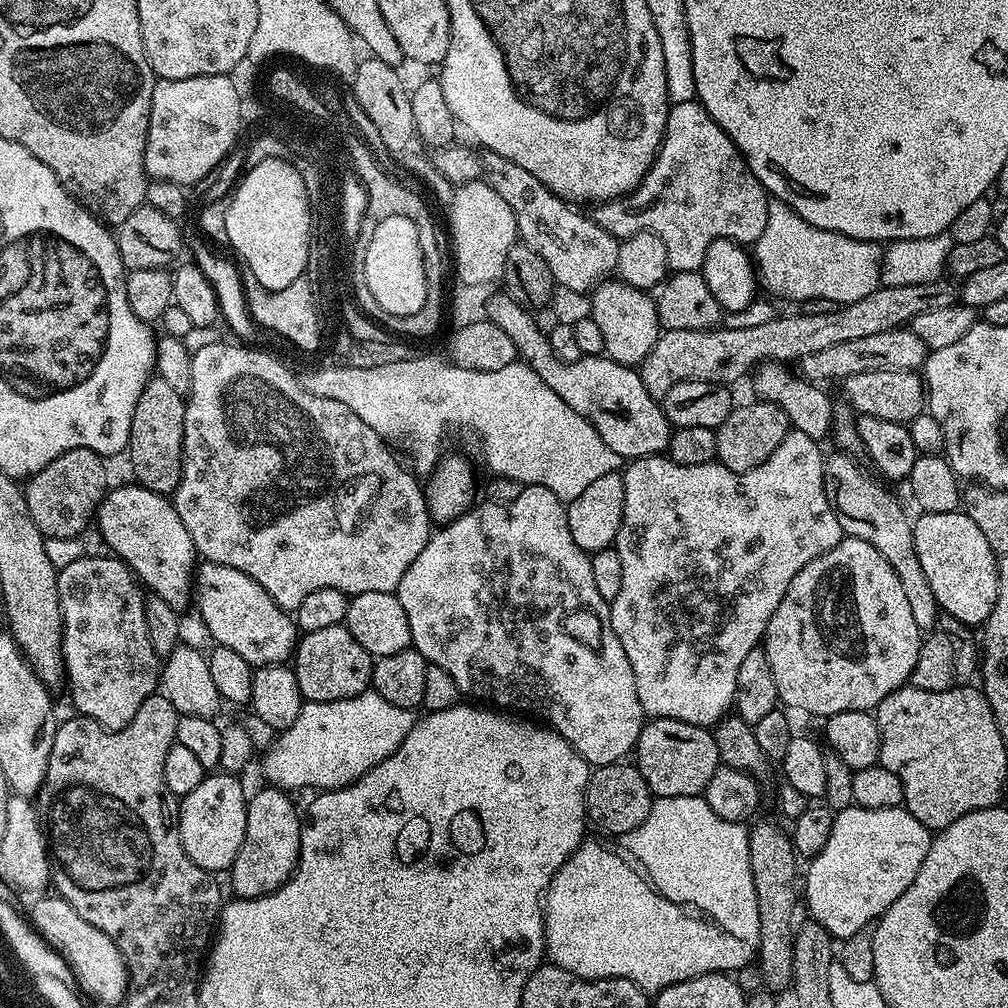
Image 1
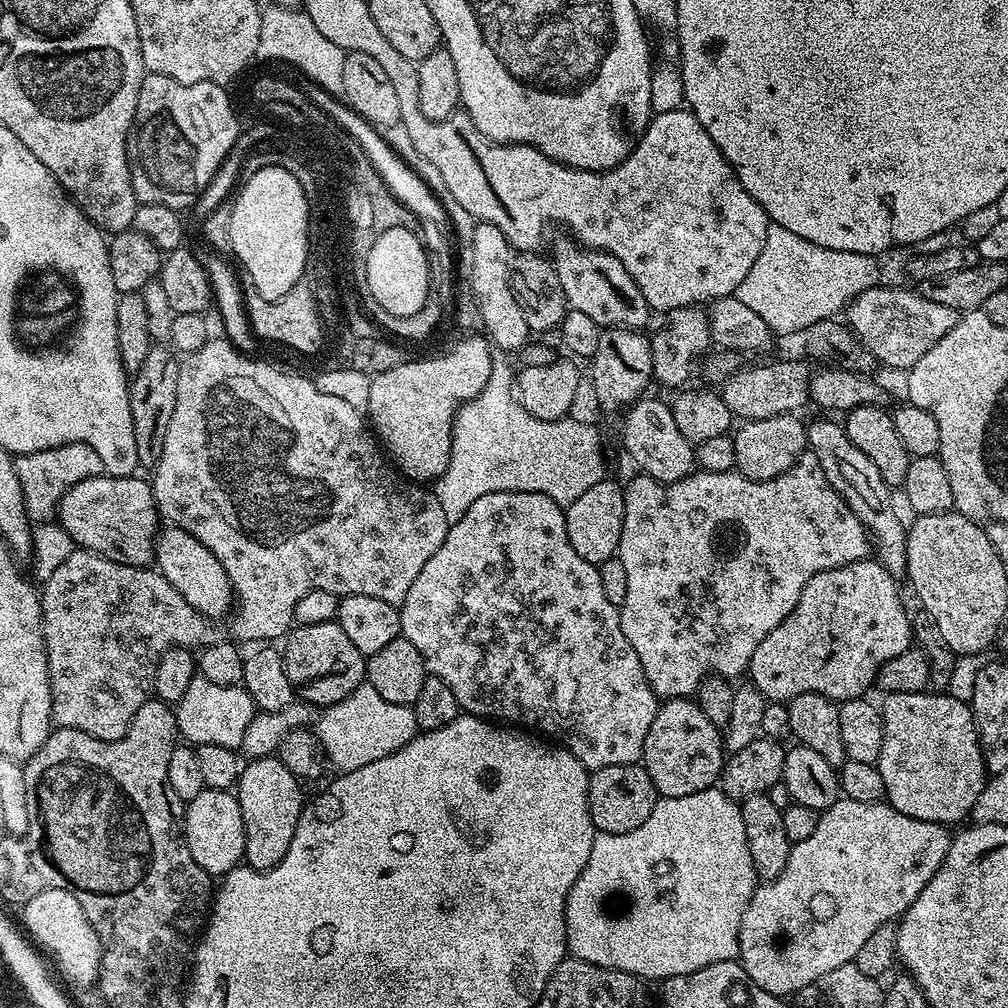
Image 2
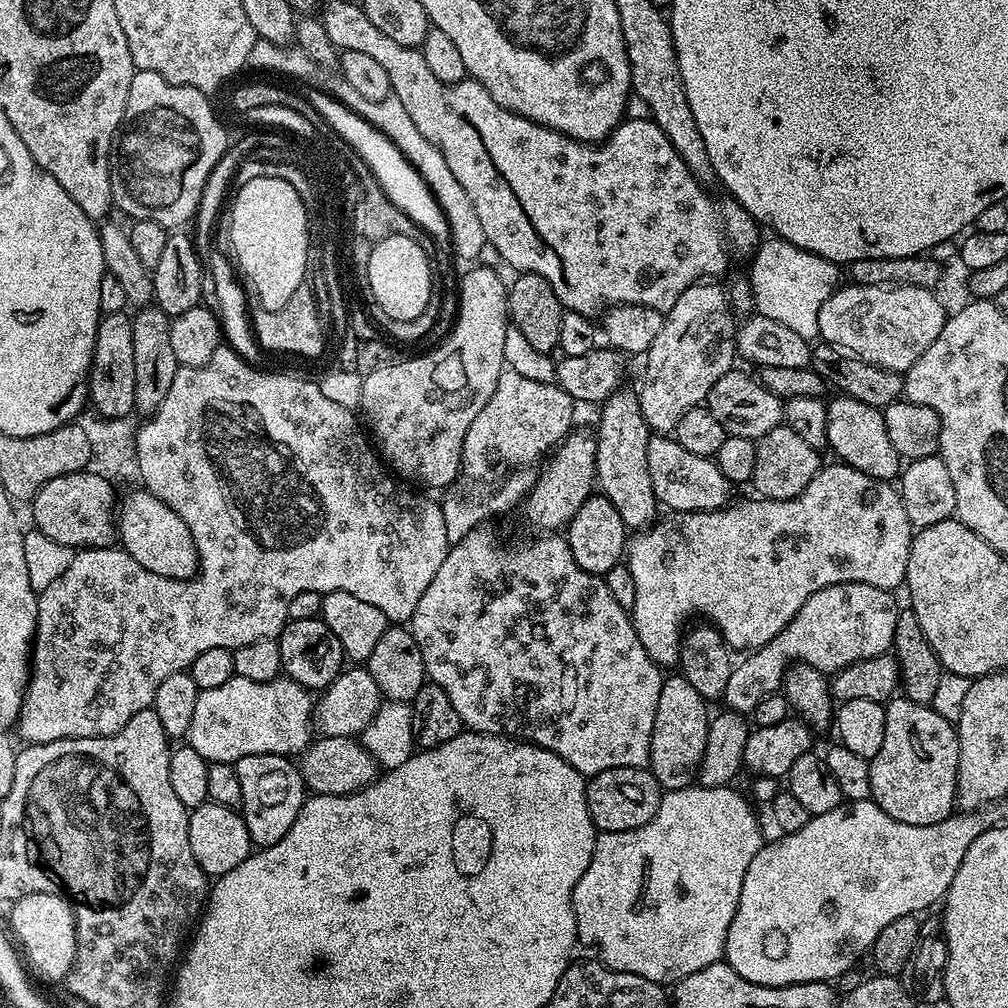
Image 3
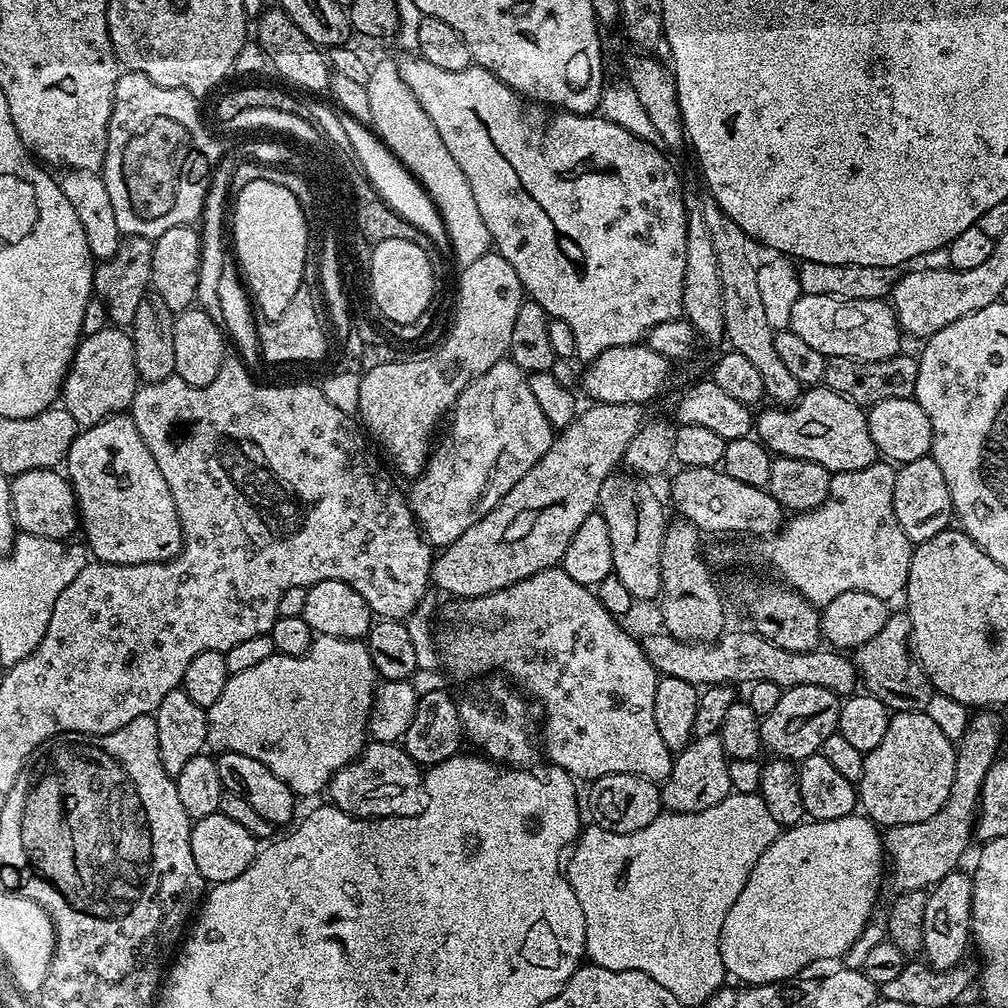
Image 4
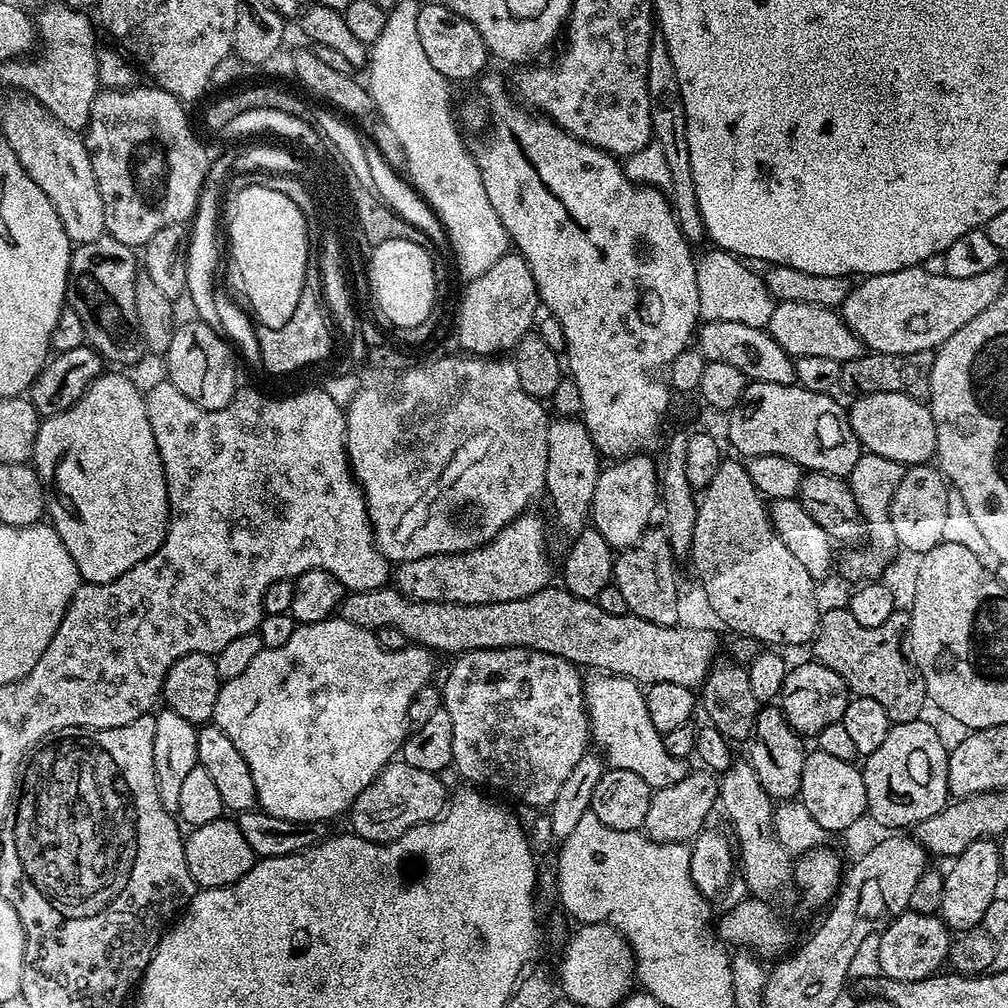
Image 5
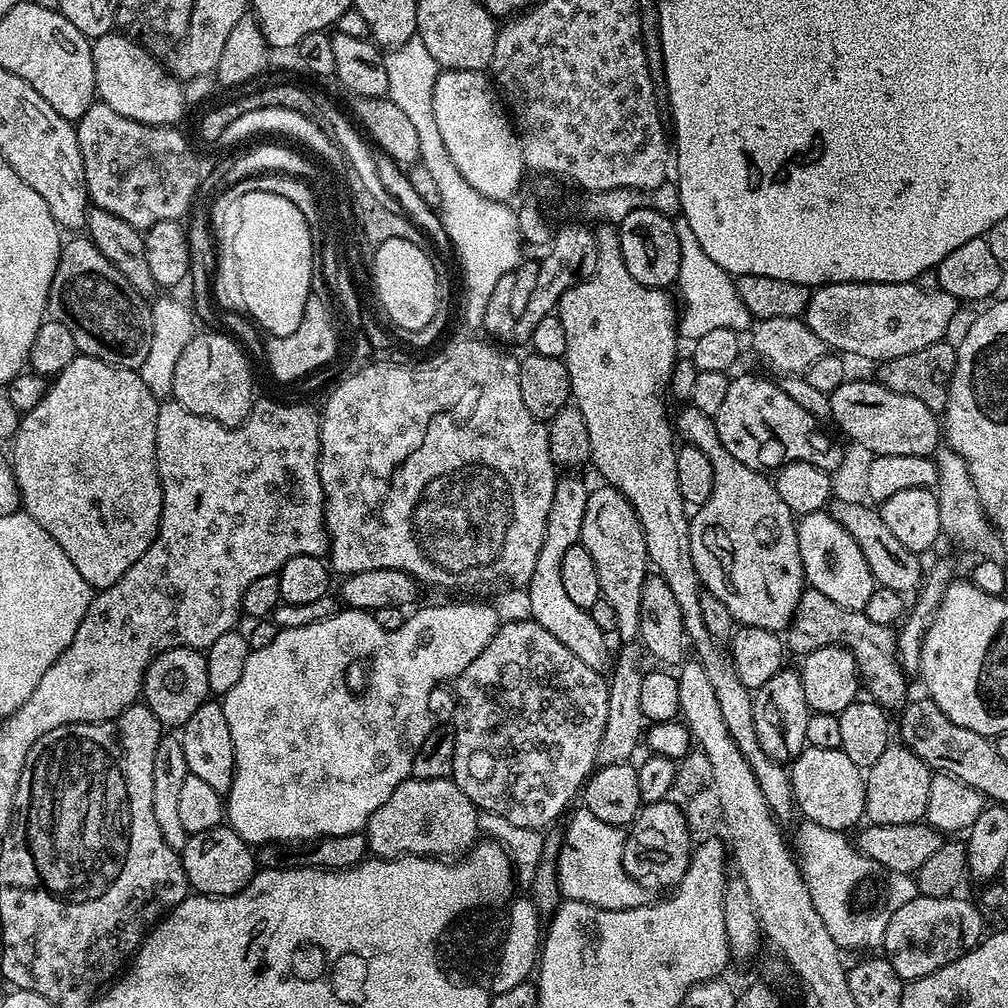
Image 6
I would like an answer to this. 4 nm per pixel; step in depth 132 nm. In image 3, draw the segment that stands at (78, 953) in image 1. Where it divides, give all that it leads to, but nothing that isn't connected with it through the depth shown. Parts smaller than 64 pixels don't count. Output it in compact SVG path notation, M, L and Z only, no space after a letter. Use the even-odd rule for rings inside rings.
M41 892L21 895L17 900L20 901L12 908L11 935L18 941L27 963L36 967L38 975L48 980L63 981L76 957L76 919L71 903L64 896Z

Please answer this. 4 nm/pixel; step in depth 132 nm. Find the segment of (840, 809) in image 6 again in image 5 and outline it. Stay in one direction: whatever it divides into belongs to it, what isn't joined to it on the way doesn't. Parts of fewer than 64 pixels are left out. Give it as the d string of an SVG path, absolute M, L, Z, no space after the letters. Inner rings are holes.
M819 750L809 751L802 766L802 786L798 800L806 806L825 834L844 832L854 827L860 819L865 819L868 803L864 773L853 762L842 762L842 758L834 758Z

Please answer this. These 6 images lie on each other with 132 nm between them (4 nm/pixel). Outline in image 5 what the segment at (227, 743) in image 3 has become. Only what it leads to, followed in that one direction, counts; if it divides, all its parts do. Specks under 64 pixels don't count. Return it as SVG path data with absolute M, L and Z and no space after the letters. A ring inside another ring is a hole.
M339 618L302 624L296 627L294 634L290 634L290 642L277 648L264 647L258 654L258 658L250 662L250 667L243 674L238 674L238 678L230 678L221 683L218 702L214 702L211 723L220 727L222 734L226 734L230 742L234 742L238 754L246 758L246 766L250 766L250 774L256 786L256 799L263 811L274 814L274 818L286 818L299 824L329 822L328 820L342 815L343 812L345 815L351 809L354 798L358 798L358 794L362 794L362 790L366 790L366 786L370 786L370 782L378 778L378 774L387 764L397 759L398 753L404 747L404 739L410 731L408 711L412 700L432 680L432 659L434 659L433 653L419 646L409 646L401 652L386 650L378 642L375 631L354 626Z

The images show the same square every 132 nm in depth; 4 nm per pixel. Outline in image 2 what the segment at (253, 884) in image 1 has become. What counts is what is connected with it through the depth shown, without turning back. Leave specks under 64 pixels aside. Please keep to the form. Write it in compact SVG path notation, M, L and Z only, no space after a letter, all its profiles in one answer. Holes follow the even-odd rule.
M275 755L248 760L241 767L240 780L234 791L242 806L247 867L265 872L286 858L286 850L290 850L290 842L294 842L294 830L298 830L298 818L306 803L306 796L300 793L300 785L298 777Z

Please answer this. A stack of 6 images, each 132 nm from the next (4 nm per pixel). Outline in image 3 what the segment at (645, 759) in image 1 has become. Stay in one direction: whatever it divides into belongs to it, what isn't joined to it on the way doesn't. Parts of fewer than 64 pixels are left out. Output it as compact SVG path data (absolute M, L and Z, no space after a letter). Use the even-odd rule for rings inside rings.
M673 674L672 677L667 677L664 680L664 685L662 690L658 694L658 710L654 714L654 730L652 731L652 737L650 738L650 758L647 762L647 767L650 769L652 777L658 781L661 789L673 792L679 788L687 788L697 779L698 769L700 763L702 762L702 754L706 750L706 734L708 733L708 721L710 719L710 708L709 701L706 701L702 698L702 694L698 694L698 690L694 690L694 686L690 686L690 682L686 682L686 678L679 674Z

